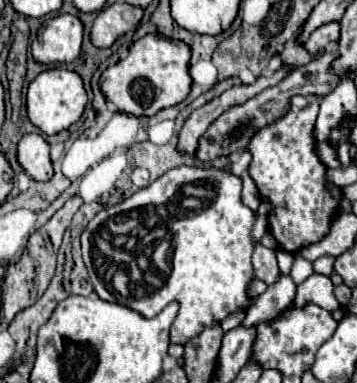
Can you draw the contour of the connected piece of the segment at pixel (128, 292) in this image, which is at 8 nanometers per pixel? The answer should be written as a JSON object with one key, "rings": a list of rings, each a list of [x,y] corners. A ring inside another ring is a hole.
{"rings":[[[180,165],[170,171],[166,171],[162,177],[154,179],[148,187],[136,191],[128,199],[100,211],[84,229],[82,233],[82,255],[84,263],[90,273],[90,281],[94,285],[94,291],[100,299],[122,303],[130,309],[136,309],[144,317],[158,315],[168,303],[178,301],[182,305],[176,321],[172,323],[172,343],[184,345],[188,339],[196,337],[204,327],[210,327],[214,321],[222,321],[230,313],[238,311],[240,307],[248,307],[252,301],[246,297],[246,287],[254,277],[252,269],[252,227],[256,221],[256,213],[250,207],[244,207],[242,203],[242,179],[236,179],[228,169],[216,169],[216,167],[196,167],[196,165]],[[156,215],[158,217],[158,233],[150,233],[154,253],[150,259],[142,255],[144,241],[138,239],[138,229],[146,227],[146,221]],[[104,227],[108,227],[112,245],[116,239],[122,239],[120,233],[130,235],[130,239],[136,237],[136,245],[126,247],[122,245],[124,255],[104,255]],[[120,261],[128,263],[124,271],[120,271]]]}

